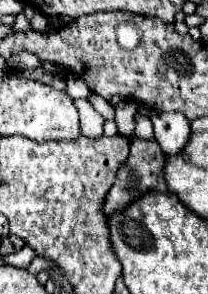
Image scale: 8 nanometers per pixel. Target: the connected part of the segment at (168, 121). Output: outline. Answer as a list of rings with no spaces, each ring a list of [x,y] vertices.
[[[150,112],[150,120],[154,124],[154,138],[166,154],[178,154],[188,144],[188,136],[192,134],[190,124],[182,112]]]

